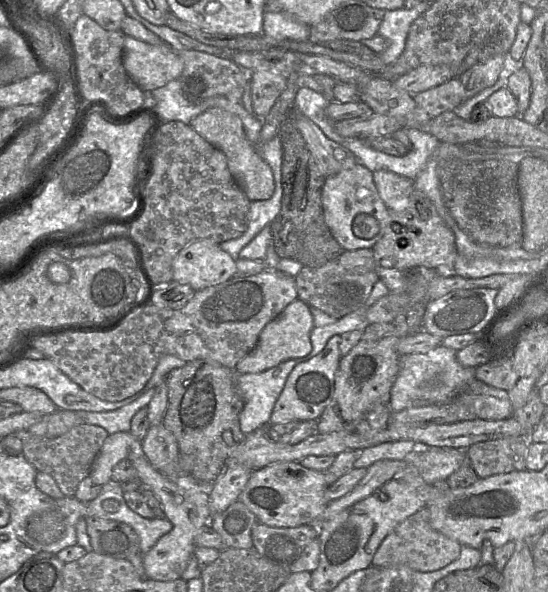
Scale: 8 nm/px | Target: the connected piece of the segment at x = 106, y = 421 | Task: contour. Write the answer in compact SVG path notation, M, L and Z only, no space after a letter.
M155 388L149 389L134 402L113 411L87 412L76 411L83 423L97 425L104 428L108 434L117 432L129 432L132 418L143 407L147 407L155 395Z

